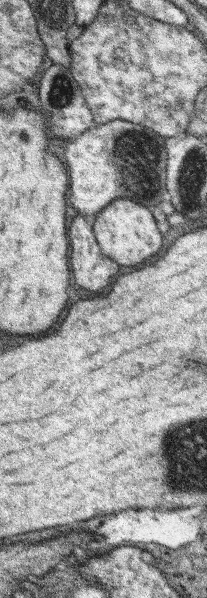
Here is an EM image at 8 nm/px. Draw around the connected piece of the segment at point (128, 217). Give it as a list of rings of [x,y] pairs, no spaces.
[[[121,198],[113,200],[95,214],[92,231],[101,252],[119,266],[139,264],[161,250],[161,234],[155,228],[155,216],[145,205]]]

